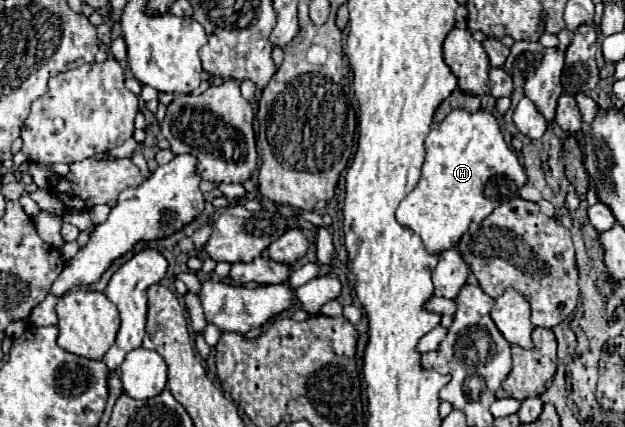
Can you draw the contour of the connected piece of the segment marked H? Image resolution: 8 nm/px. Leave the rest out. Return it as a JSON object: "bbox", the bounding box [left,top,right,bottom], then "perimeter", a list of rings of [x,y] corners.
{"bbox":[397,110,527,254],"perimeter":[[[451,110],[425,140],[427,158],[417,188],[403,198],[397,208],[397,222],[415,230],[427,252],[437,254],[453,248],[469,230],[471,222],[481,222],[491,210],[519,196],[527,174],[517,154],[505,144],[499,122],[491,112]]]}

